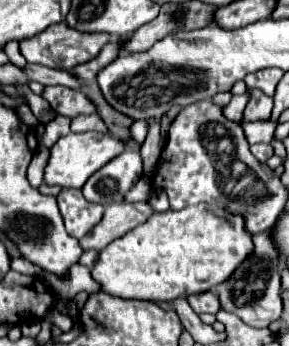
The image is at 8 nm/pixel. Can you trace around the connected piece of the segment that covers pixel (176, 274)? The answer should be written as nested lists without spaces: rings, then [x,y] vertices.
[[[203,204],[183,210],[153,214],[125,236],[113,240],[91,268],[101,292],[117,298],[169,302],[205,292],[225,282],[235,266],[251,254],[251,236],[243,230],[243,218],[221,218]]]

